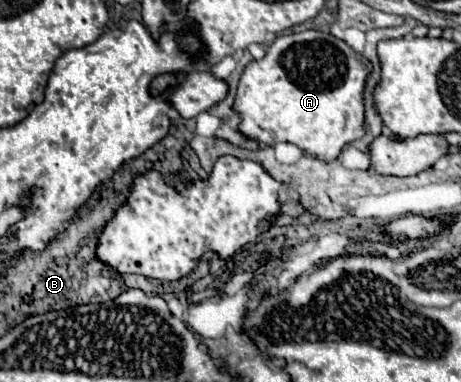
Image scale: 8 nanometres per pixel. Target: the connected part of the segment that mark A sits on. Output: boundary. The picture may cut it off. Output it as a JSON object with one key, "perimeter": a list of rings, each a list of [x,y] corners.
{"perimeter":[[[324,31],[280,35],[260,61],[246,65],[234,109],[240,111],[240,131],[264,145],[282,141],[298,145],[306,155],[334,161],[344,145],[364,137],[364,87],[372,63]]]}

